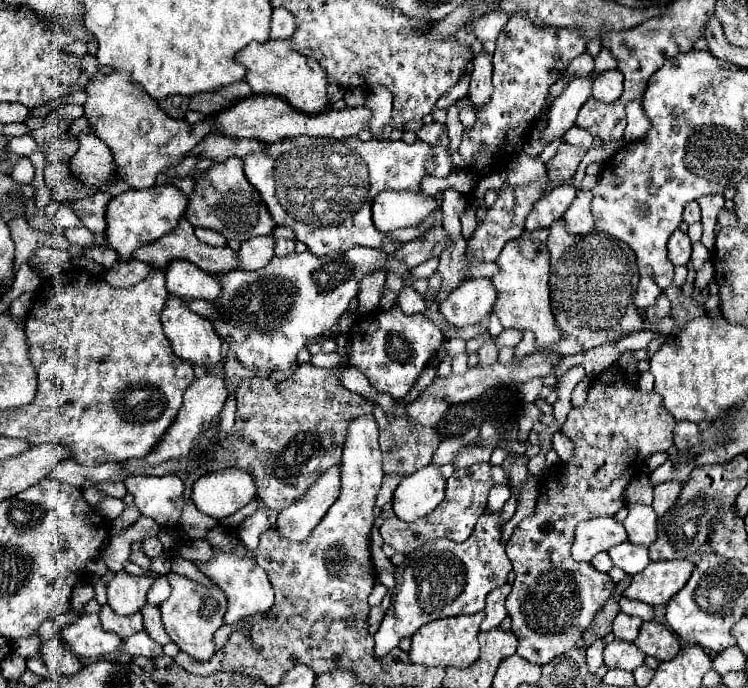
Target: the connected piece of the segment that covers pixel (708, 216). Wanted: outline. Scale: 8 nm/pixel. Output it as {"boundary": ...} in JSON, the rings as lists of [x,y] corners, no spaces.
{"boundary":[[[713,194],[713,196],[703,196],[697,200],[701,206],[701,224],[703,224],[703,236],[701,242],[707,250],[713,250],[715,246],[715,224],[717,224],[717,214],[723,210],[723,196]]]}

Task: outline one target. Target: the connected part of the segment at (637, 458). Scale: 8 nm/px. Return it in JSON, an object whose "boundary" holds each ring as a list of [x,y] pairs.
{"boundary":[[[607,368],[599,376],[595,376],[593,386],[589,390],[587,402],[581,408],[571,408],[567,422],[563,426],[563,434],[569,436],[575,444],[573,460],[569,464],[557,464],[543,474],[543,482],[539,484],[539,500],[535,512],[519,522],[513,536],[507,542],[507,556],[515,570],[513,590],[507,596],[507,612],[513,620],[511,632],[519,638],[517,654],[533,664],[545,666],[555,656],[571,650],[581,634],[589,628],[597,610],[607,602],[613,590],[613,582],[609,574],[597,572],[591,564],[579,564],[571,558],[571,542],[575,534],[575,526],[583,520],[591,520],[597,516],[613,516],[619,508],[625,506],[623,490],[631,482],[635,470],[643,460],[647,460],[655,452],[665,452],[673,446],[673,426],[675,418],[663,408],[663,400],[657,392],[643,392],[639,388],[631,388],[623,372],[617,368]]]}

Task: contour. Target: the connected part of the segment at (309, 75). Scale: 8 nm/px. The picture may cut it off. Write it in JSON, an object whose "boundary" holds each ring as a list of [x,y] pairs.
{"boundary":[[[267,40],[267,42],[251,42],[239,54],[237,62],[247,68],[247,84],[255,94],[273,94],[281,100],[289,102],[295,110],[305,114],[317,114],[327,110],[327,78],[325,70],[315,58],[303,56],[293,50],[291,40]]]}

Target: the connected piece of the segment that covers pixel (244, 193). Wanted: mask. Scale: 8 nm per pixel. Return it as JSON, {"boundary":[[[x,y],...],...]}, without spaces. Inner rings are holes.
{"boundary":[[[229,158],[221,164],[213,164],[205,176],[203,182],[195,186],[195,192],[189,200],[189,208],[185,212],[187,220],[197,228],[211,228],[225,238],[235,238],[239,242],[251,238],[251,236],[267,236],[277,226],[273,218],[269,216],[269,210],[265,208],[265,202],[261,196],[255,198],[255,188],[249,184],[243,172],[243,160],[241,158]]]}

